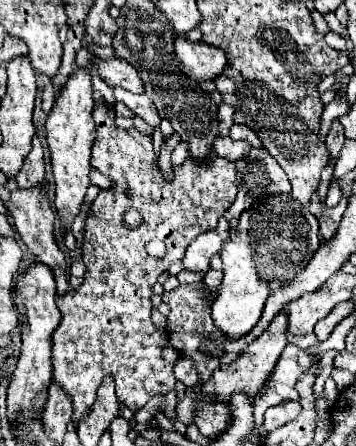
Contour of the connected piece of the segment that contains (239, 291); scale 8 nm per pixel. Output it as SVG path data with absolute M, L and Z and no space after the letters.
M271 194L263 202L255 202L249 210L245 210L239 216L239 224L231 230L231 238L221 250L225 276L223 276L223 284L219 286L219 296L213 302L213 322L215 322L215 326L221 328L231 340L241 338L247 332L251 332L251 328L261 318L267 296L271 292L275 292L277 288L281 288L285 282L291 280L289 270L293 270L293 268L299 270L299 268L307 266L307 262L311 260L311 254L315 254L319 244L321 242L319 242L319 222L317 222L317 218L301 202L297 202L291 194Z

